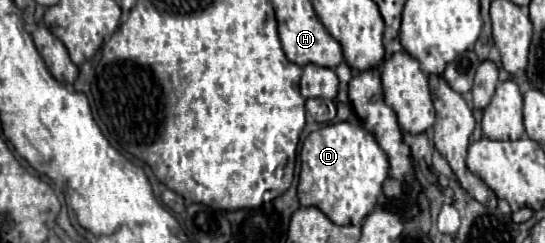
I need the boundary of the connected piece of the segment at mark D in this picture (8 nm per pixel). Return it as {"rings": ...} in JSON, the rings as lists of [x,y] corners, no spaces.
{"rings":[[[334,122],[306,136],[300,150],[300,206],[320,208],[334,224],[360,226],[382,196],[382,184],[388,178],[388,156],[376,138],[360,124]]]}

